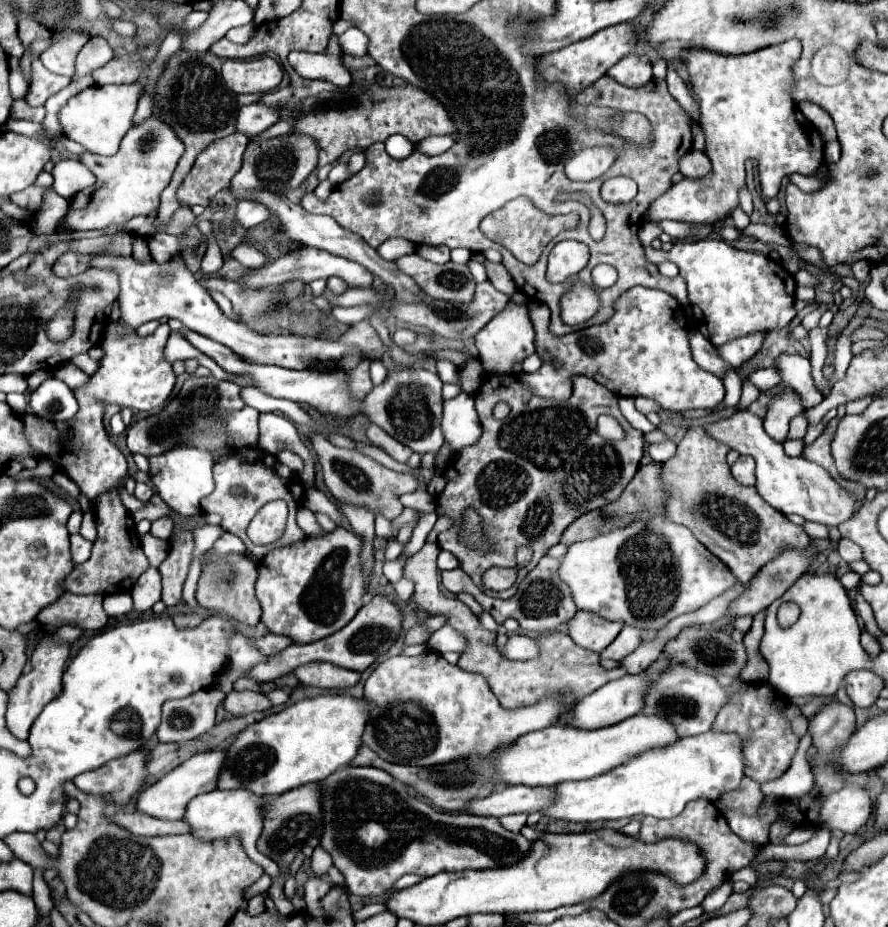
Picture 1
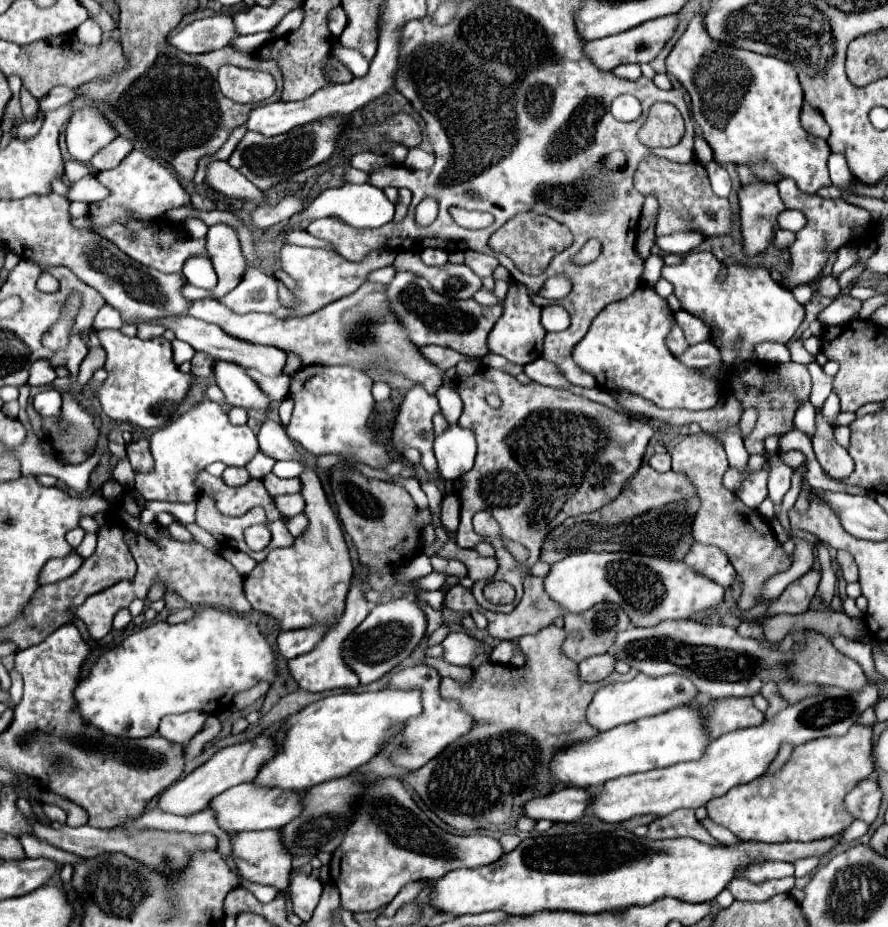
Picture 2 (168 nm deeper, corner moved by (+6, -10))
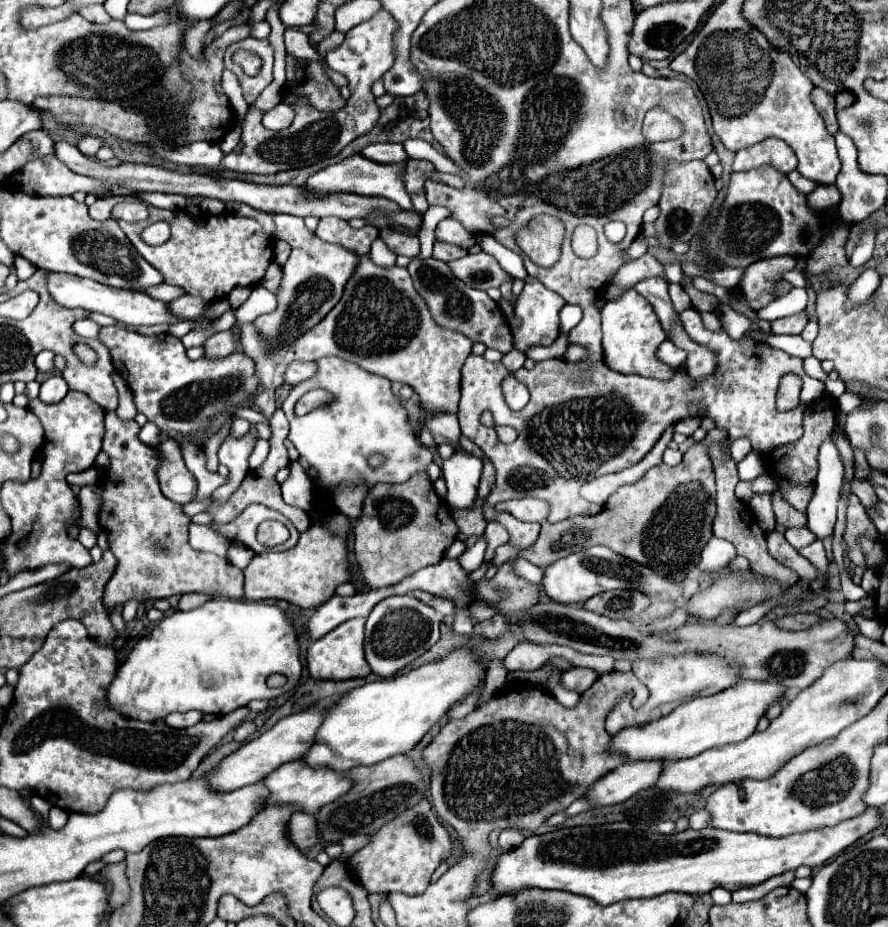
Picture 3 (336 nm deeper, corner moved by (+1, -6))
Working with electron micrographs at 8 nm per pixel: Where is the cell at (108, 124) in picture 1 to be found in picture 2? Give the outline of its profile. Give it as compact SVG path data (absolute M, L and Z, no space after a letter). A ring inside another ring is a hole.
M97 108L77 110L67 126L67 148L79 162L89 162L101 148L117 138L117 130Z

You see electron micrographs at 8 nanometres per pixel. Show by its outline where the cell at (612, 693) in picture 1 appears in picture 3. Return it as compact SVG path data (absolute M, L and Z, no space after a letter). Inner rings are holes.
M688 654L688 656L664 656L664 660L656 660L656 662L648 662L648 660L638 660L632 664L632 672L636 674L636 678L650 690L650 698L648 702L642 706L642 710L632 708L630 706L630 694L624 694L620 698L620 702L616 704L616 708L610 710L610 714L606 716L606 730L618 732L620 728L632 726L632 724L646 724L648 720L656 720L660 716L666 716L668 712L672 712L674 708L678 708L680 704L684 704L690 698L696 696L712 696L732 684L736 684L738 676L736 676L736 666L728 664L724 658L718 656L706 656L706 654Z

